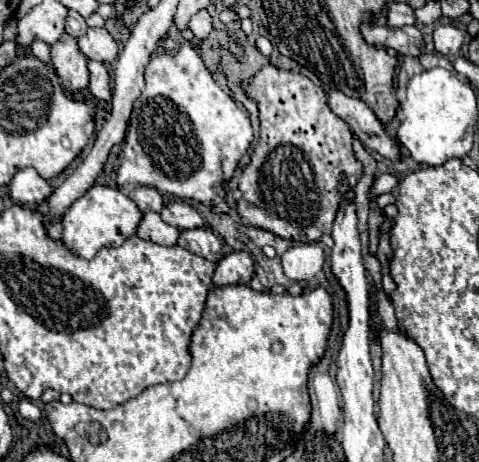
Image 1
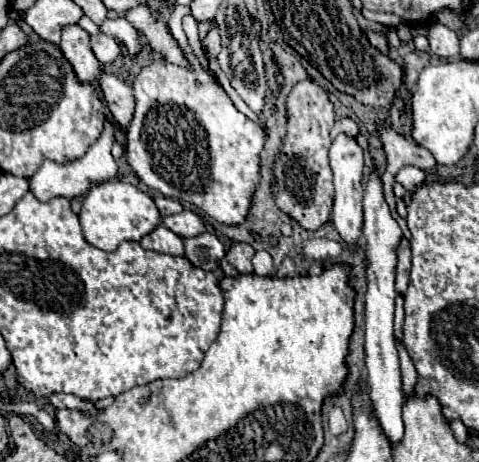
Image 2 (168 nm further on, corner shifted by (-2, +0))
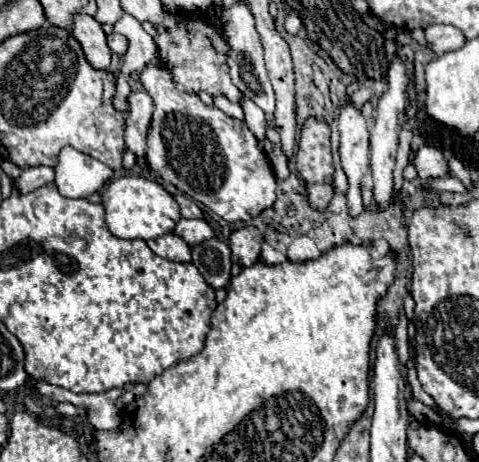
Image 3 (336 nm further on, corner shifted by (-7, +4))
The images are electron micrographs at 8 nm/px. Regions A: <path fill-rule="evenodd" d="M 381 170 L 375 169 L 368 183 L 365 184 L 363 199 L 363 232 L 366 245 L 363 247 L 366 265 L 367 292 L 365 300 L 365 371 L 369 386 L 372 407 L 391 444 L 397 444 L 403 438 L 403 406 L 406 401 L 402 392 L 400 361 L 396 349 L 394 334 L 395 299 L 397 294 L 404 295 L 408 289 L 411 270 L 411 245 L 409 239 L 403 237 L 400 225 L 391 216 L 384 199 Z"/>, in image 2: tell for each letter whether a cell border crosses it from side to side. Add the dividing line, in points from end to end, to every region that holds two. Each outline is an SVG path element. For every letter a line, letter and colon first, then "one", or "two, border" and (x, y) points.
A: two, border (403, 237), (399, 241), (396, 250), (394, 287), (397, 293)

